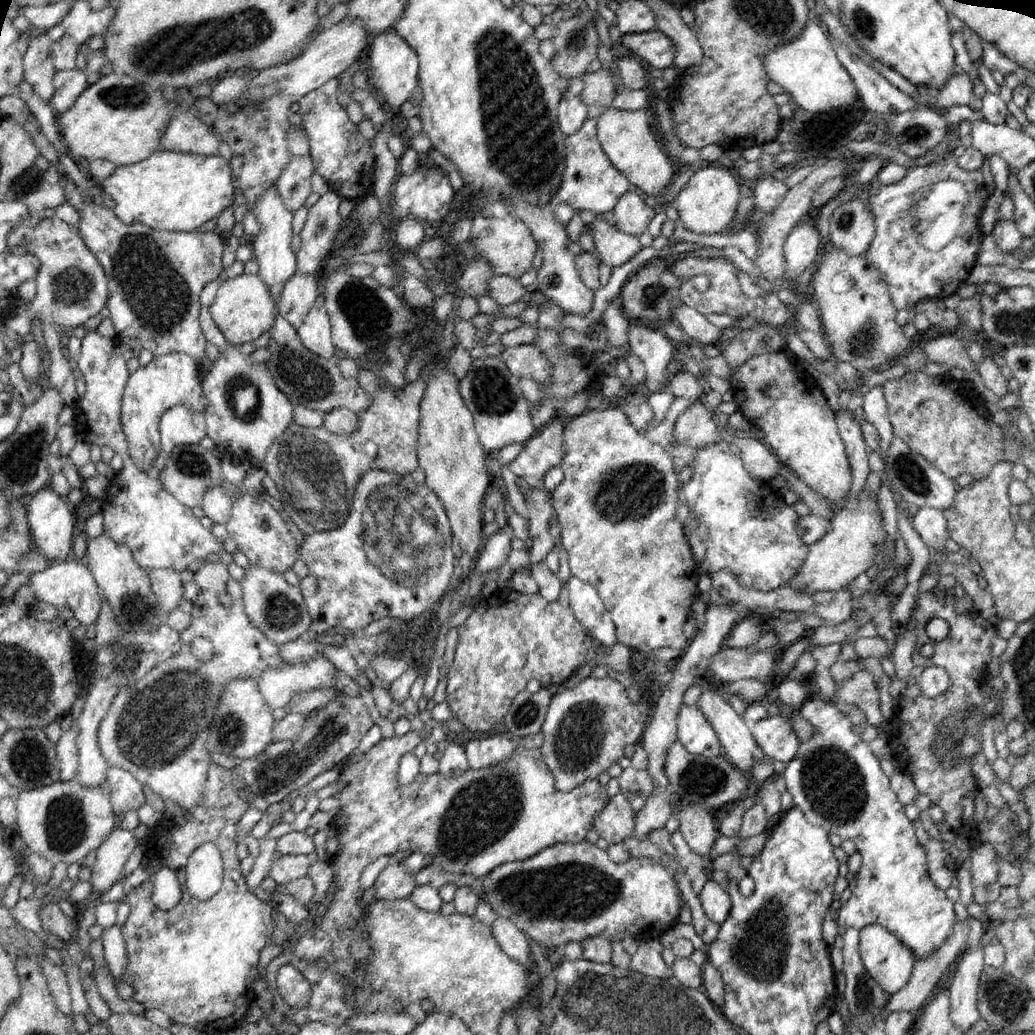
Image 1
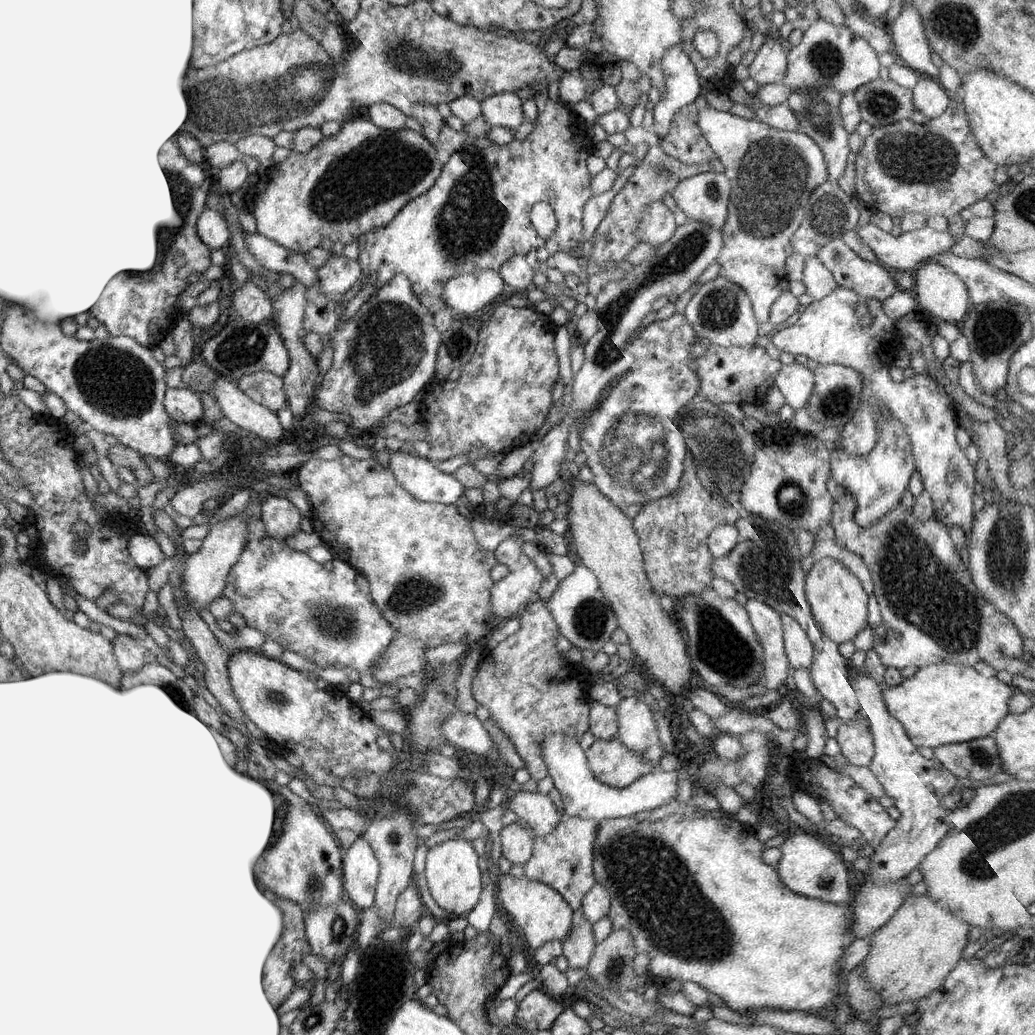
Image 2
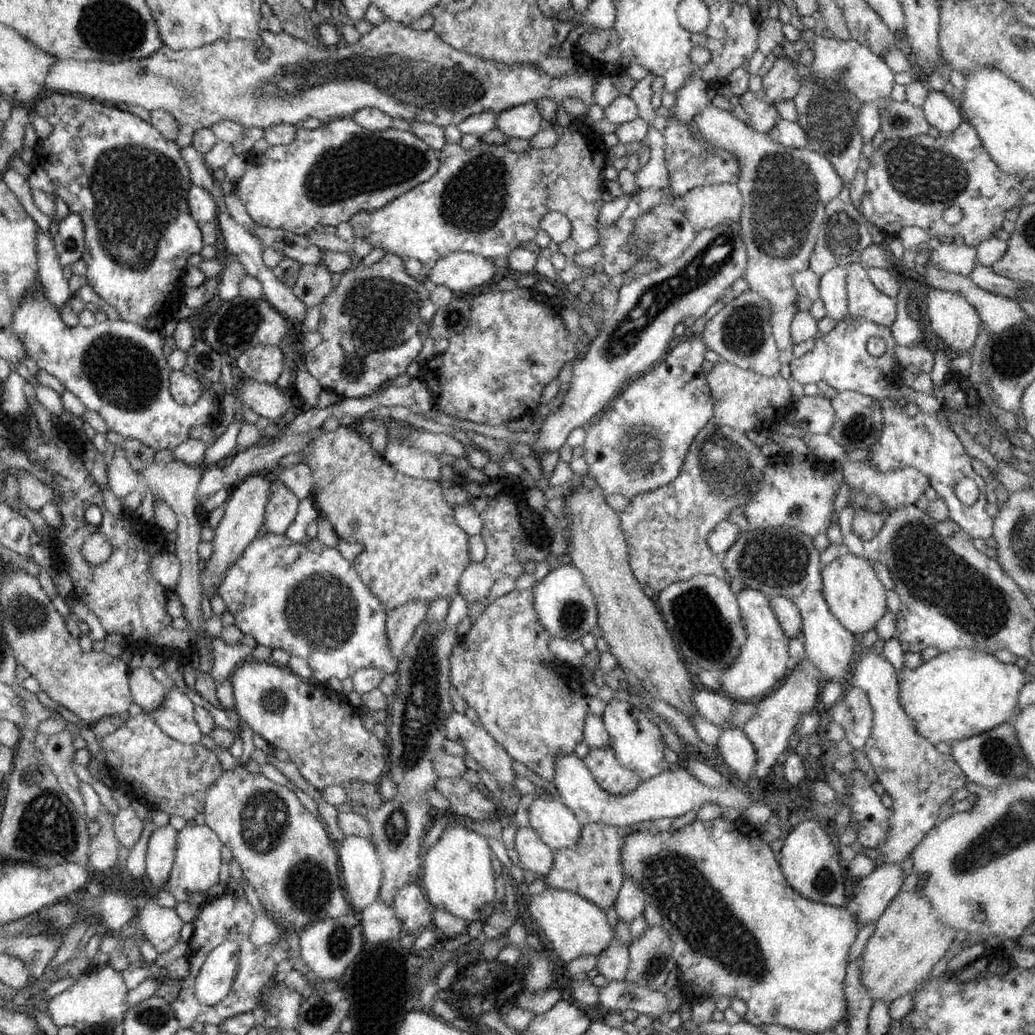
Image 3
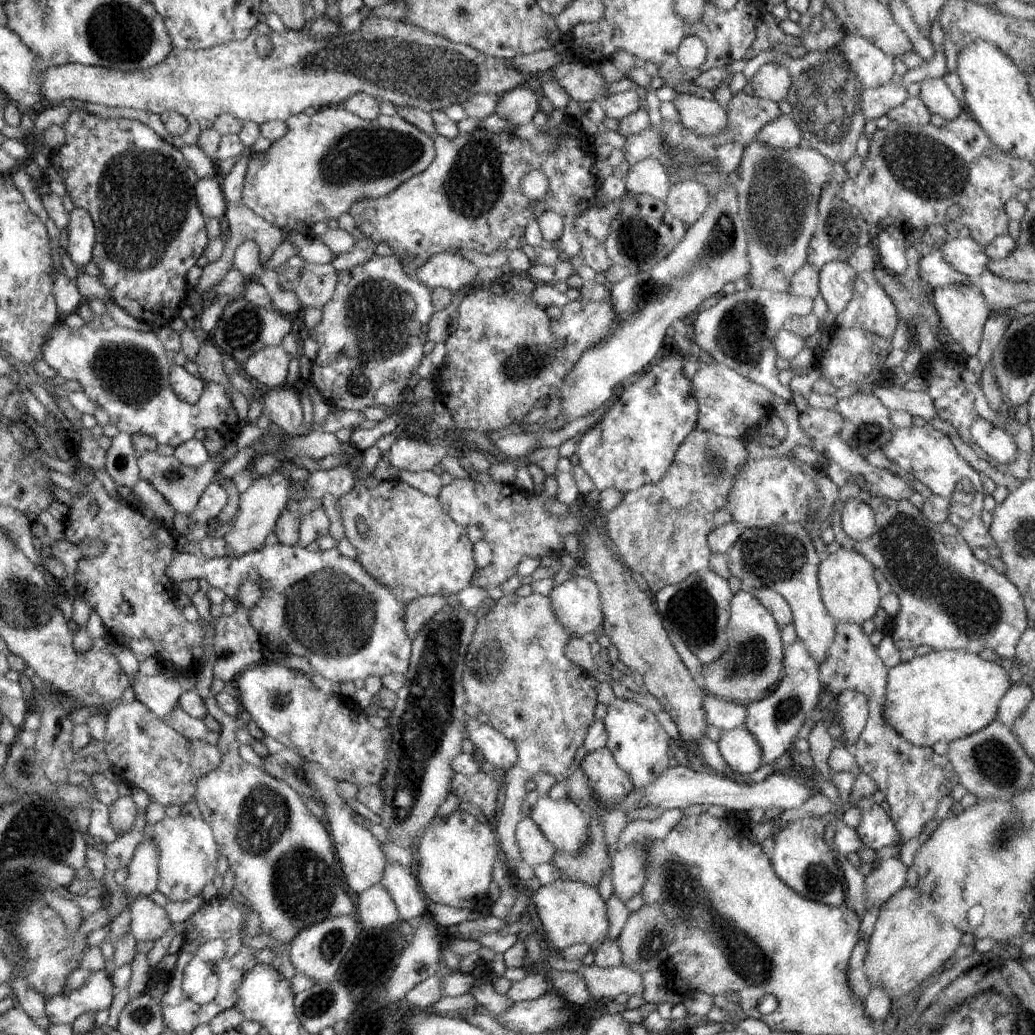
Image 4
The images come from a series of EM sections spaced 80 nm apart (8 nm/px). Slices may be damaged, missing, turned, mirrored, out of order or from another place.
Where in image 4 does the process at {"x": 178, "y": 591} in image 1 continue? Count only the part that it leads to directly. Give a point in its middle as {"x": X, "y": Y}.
{"x": 837, "y": 280}

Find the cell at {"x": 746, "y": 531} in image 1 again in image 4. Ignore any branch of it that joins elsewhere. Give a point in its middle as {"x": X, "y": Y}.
{"x": 316, "y": 604}

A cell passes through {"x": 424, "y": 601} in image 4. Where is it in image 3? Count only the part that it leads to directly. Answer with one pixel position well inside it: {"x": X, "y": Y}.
{"x": 402, "y": 623}

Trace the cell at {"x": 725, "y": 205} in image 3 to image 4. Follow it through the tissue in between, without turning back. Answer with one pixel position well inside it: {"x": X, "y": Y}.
{"x": 688, "y": 201}

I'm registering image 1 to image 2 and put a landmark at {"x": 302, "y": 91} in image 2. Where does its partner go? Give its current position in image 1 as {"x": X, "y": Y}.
{"x": 592, "y": 1001}

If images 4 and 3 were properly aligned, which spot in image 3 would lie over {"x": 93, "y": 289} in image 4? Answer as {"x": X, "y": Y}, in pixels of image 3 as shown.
{"x": 87, "y": 286}

